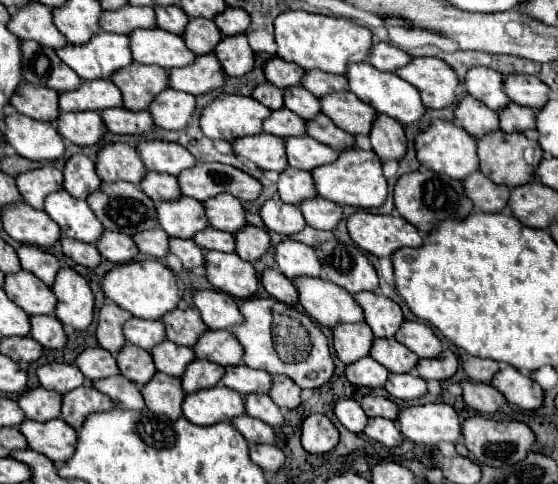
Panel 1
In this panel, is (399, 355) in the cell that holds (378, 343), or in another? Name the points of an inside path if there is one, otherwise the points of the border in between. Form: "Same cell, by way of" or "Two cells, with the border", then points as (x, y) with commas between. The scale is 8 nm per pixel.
Same cell, by way of (390, 360)

